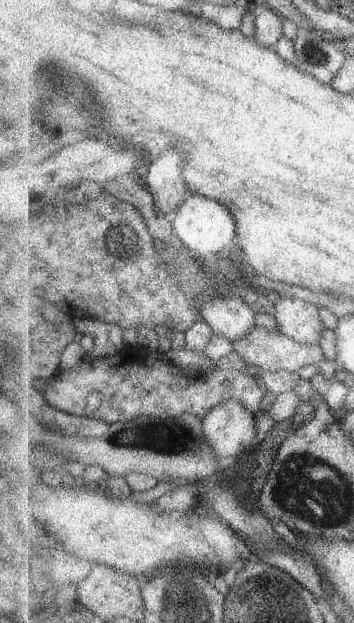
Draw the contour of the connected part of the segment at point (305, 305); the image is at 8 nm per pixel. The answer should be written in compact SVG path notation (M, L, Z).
M283 296L275 304L273 315L279 324L279 332L295 341L320 344L325 327L319 307L307 300Z

